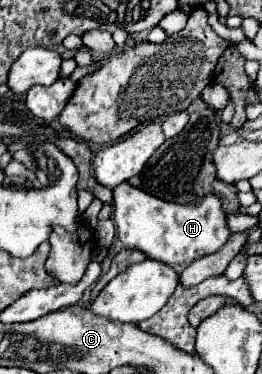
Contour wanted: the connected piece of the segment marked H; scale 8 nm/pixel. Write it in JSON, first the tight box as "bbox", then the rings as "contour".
{"bbox":[112,183,232,265],"contour":[[[122,183],[112,191],[114,191],[112,221],[116,223],[118,239],[126,247],[146,251],[150,259],[170,265],[186,265],[222,249],[232,235],[218,195],[206,193],[196,205],[180,205],[148,195],[128,183]]]}

